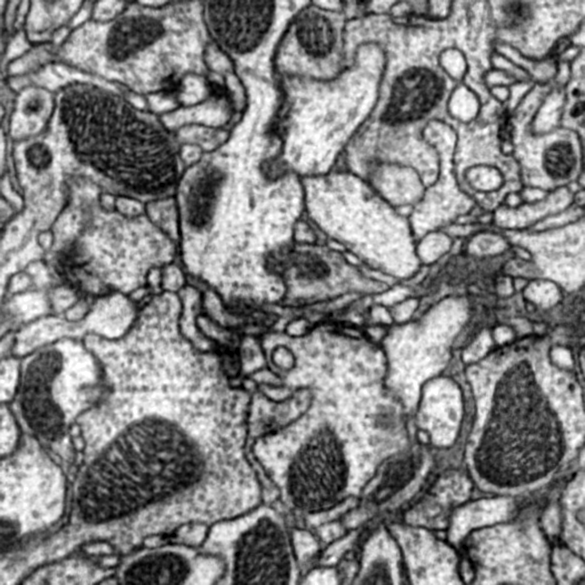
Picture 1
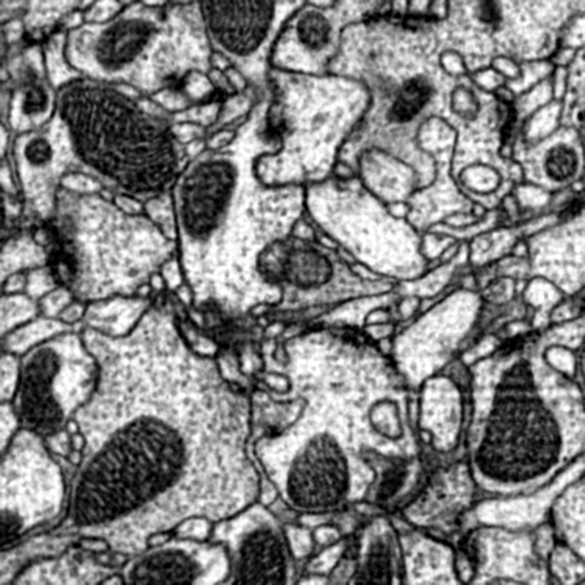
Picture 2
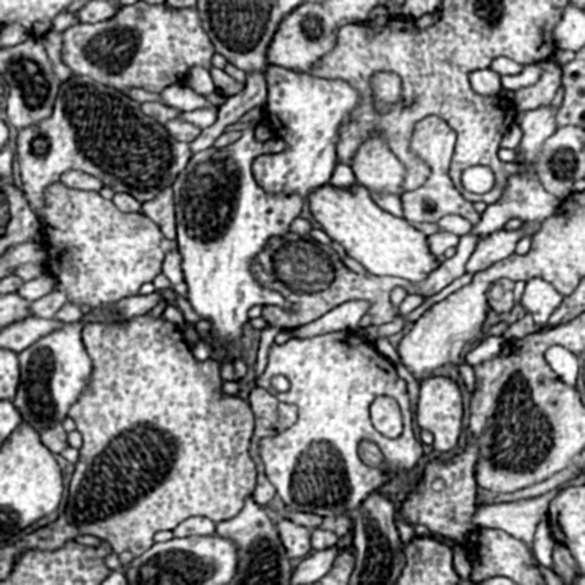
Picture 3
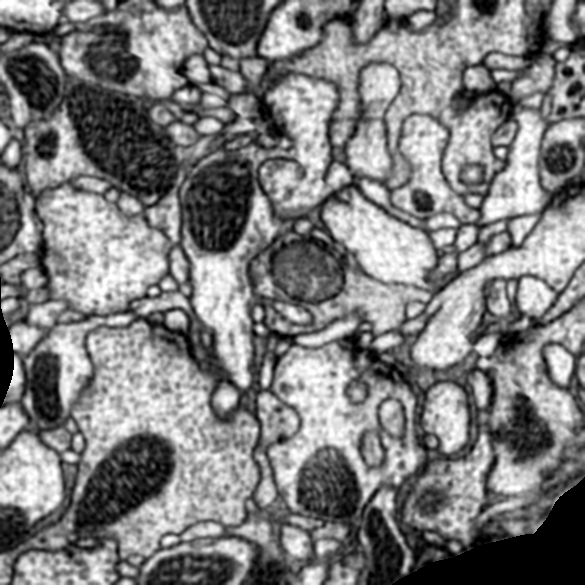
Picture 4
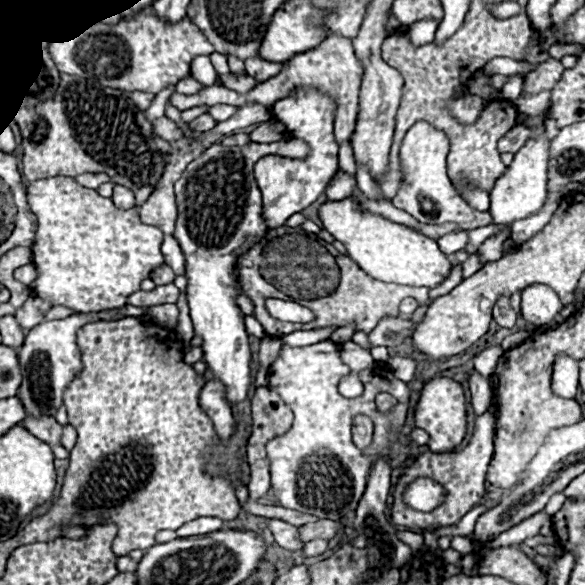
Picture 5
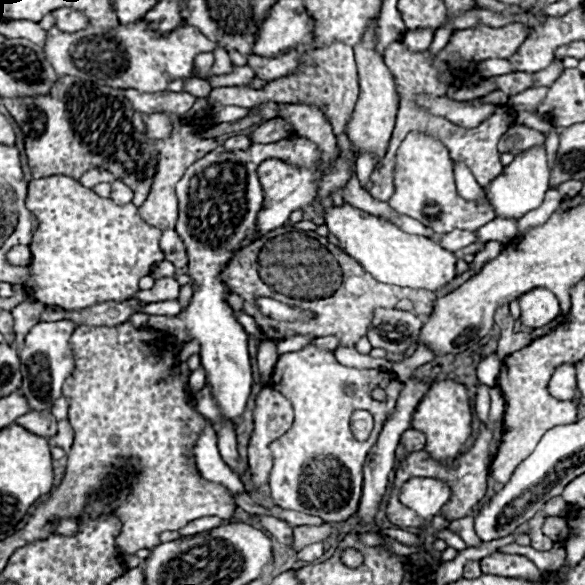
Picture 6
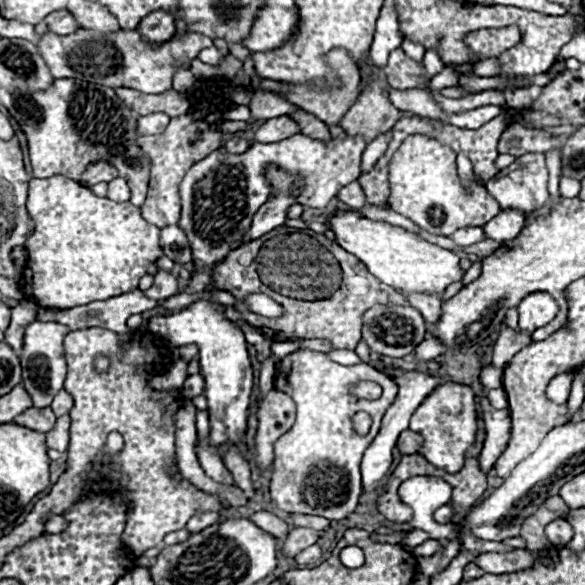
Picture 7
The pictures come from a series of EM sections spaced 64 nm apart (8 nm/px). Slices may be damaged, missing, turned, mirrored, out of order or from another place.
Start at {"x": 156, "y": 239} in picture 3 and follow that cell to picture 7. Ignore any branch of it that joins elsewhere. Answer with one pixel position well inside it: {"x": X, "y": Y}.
{"x": 85, "y": 248}

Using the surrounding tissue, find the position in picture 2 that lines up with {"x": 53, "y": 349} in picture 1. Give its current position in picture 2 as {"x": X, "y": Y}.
{"x": 53, "y": 349}

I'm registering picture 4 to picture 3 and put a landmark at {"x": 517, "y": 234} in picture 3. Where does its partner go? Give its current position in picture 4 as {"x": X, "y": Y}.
{"x": 511, "y": 229}

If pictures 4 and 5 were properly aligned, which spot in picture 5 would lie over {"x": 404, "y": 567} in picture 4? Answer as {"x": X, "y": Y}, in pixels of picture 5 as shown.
{"x": 398, "y": 562}

